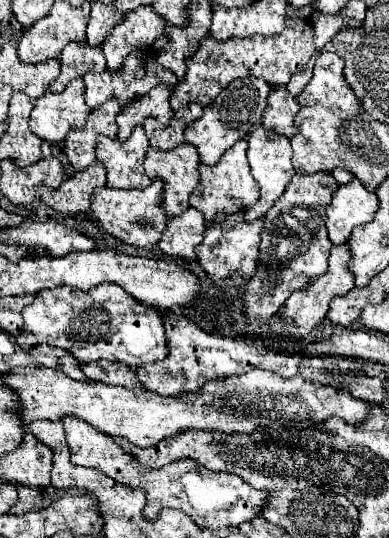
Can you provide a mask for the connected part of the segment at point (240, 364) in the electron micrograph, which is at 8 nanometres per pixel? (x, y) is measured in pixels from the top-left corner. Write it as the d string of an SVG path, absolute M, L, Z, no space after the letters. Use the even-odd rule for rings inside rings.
M161 311L165 315L165 337L169 355L159 363L147 363L137 367L137 379L147 391L175 397L179 393L197 393L207 381L225 379L232 375L240 375L251 369L265 369L288 379L293 374L299 377L299 364L303 358L298 354L277 352L267 347L255 347L243 339L227 339L217 337L215 333L205 333L197 329L189 319L175 311ZM295 370L295 371L293 371Z

